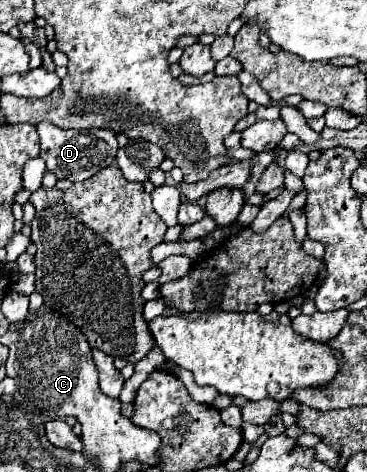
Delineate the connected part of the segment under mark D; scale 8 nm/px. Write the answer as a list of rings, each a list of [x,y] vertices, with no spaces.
[[[39,122],[37,134],[41,140],[41,154],[47,164],[47,170],[55,172],[57,178],[67,178],[71,182],[83,182],[89,176],[97,174],[99,170],[107,168],[119,150],[115,134],[109,130],[87,128],[87,130],[65,130],[51,122]]]

